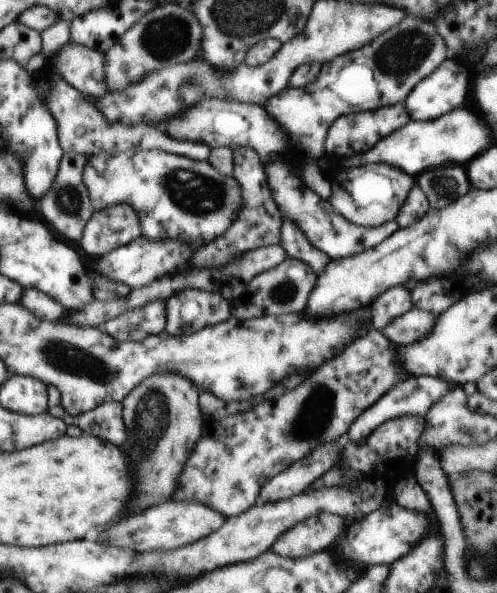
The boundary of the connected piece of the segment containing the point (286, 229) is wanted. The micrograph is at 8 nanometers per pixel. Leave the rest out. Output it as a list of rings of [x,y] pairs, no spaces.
[[[284,218],[279,245],[289,258],[308,264],[317,275],[320,275],[331,261],[305,238],[301,229],[289,218]]]

